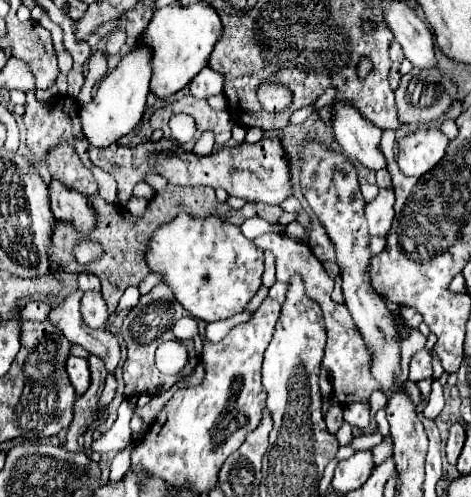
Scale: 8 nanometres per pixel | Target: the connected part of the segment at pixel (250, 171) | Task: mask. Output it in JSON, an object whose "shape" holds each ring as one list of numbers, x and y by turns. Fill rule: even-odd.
{"shape":[[170,139,146,141,132,149,120,147,118,143,114,143,114,147,104,147,104,149,90,147,88,153,94,167,100,167,102,171,110,173,116,179,120,205,130,201,132,187,138,181,154,173,166,177,174,185,208,185,214,189,222,187,224,191,228,191,228,195,236,195,248,201,262,201,270,205,280,205,286,197,292,195,288,159,284,157,284,149,278,139,262,139,254,145,242,143,240,147,234,147,234,151,220,149,218,153,212,153,206,157,186,153,178,145,174,145]]}

